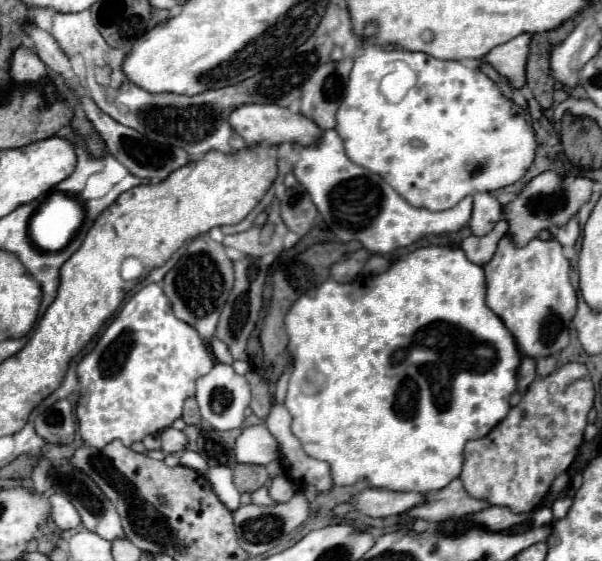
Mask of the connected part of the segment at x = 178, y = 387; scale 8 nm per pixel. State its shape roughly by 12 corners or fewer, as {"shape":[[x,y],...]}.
{"shape":[[141,287],[77,363],[79,435],[125,447],[215,365]]}

